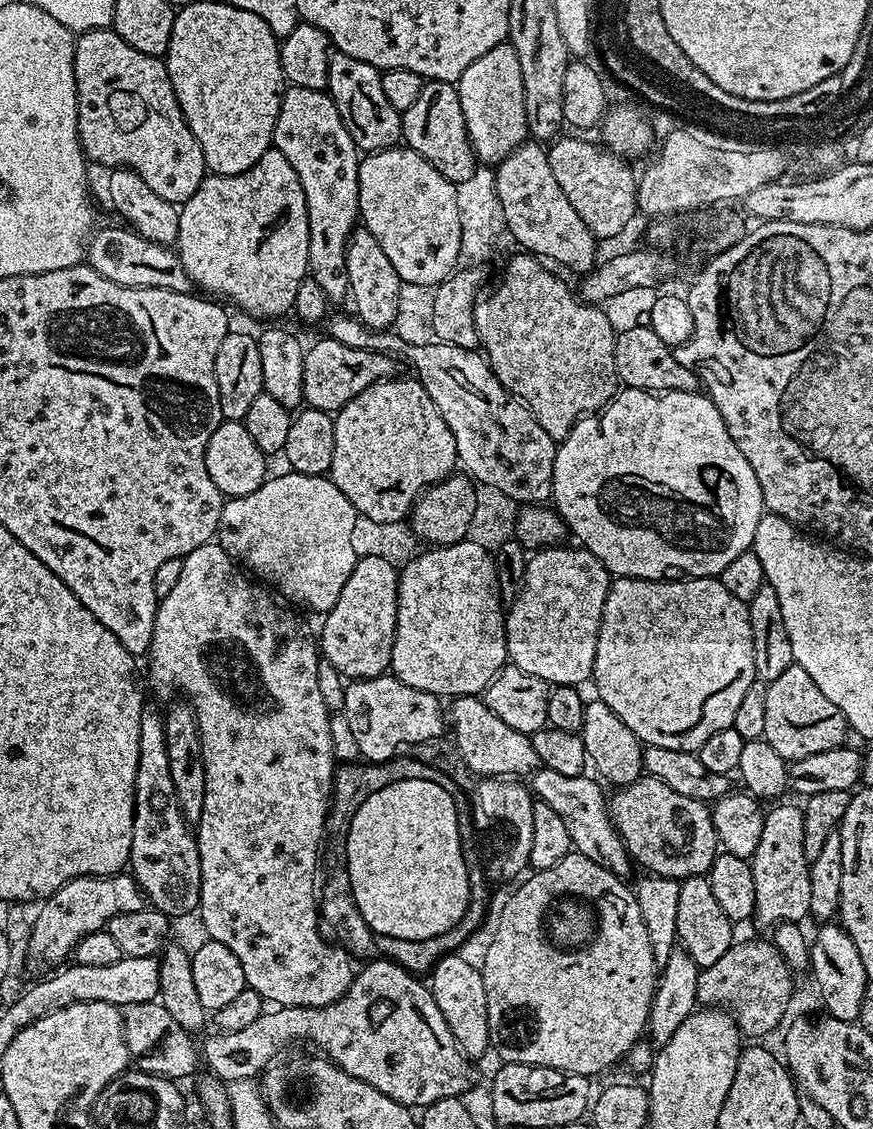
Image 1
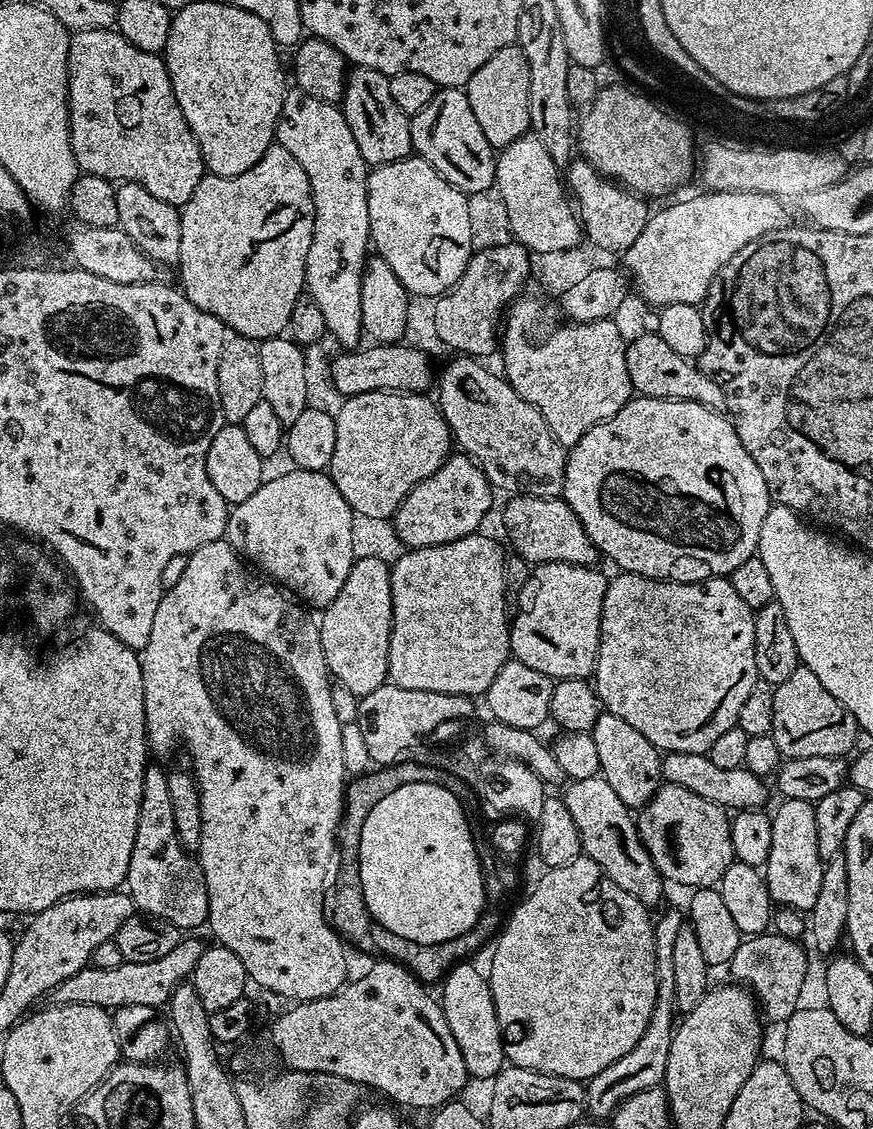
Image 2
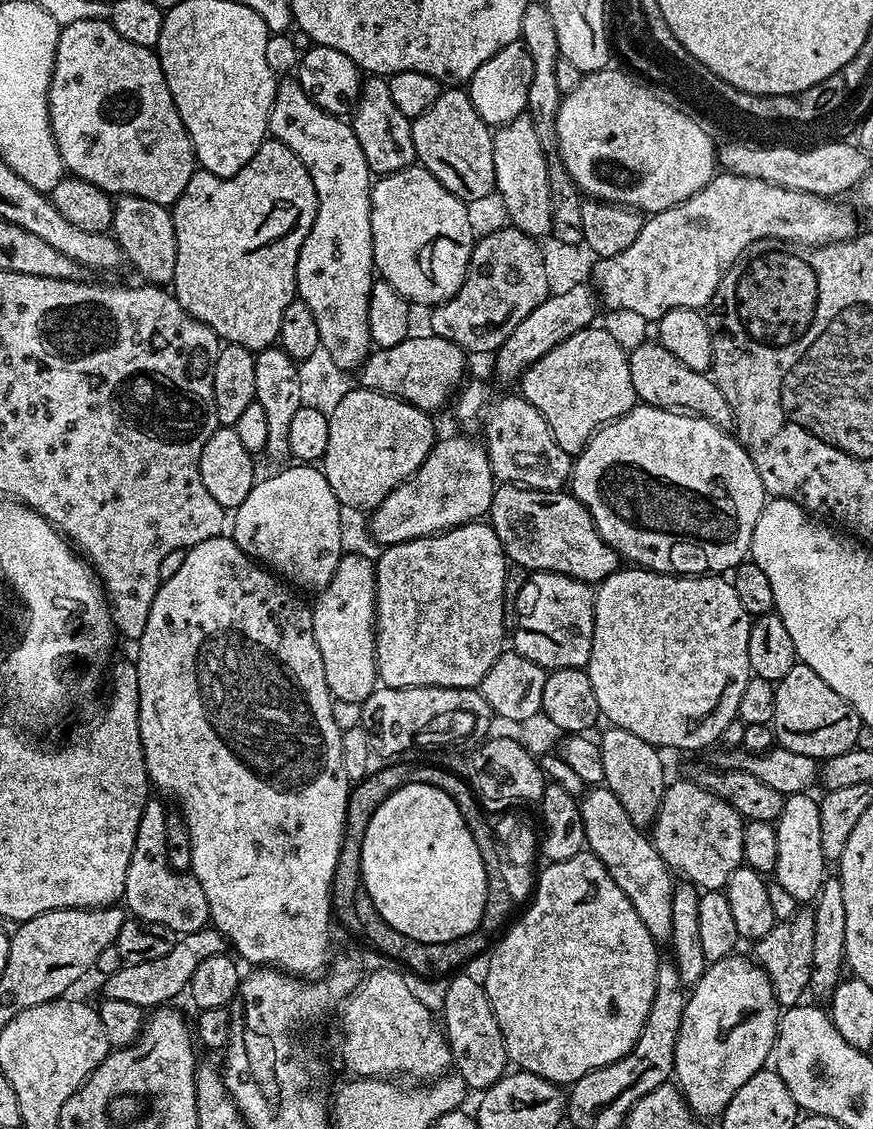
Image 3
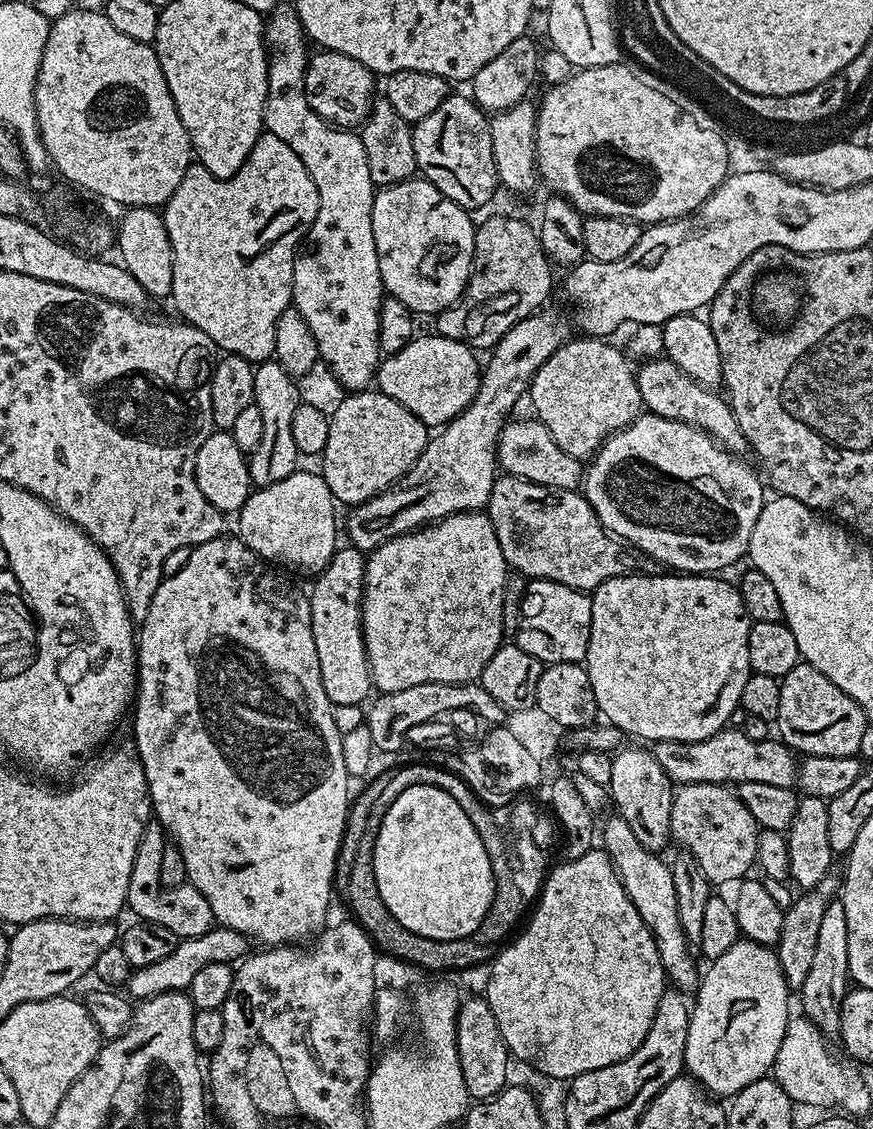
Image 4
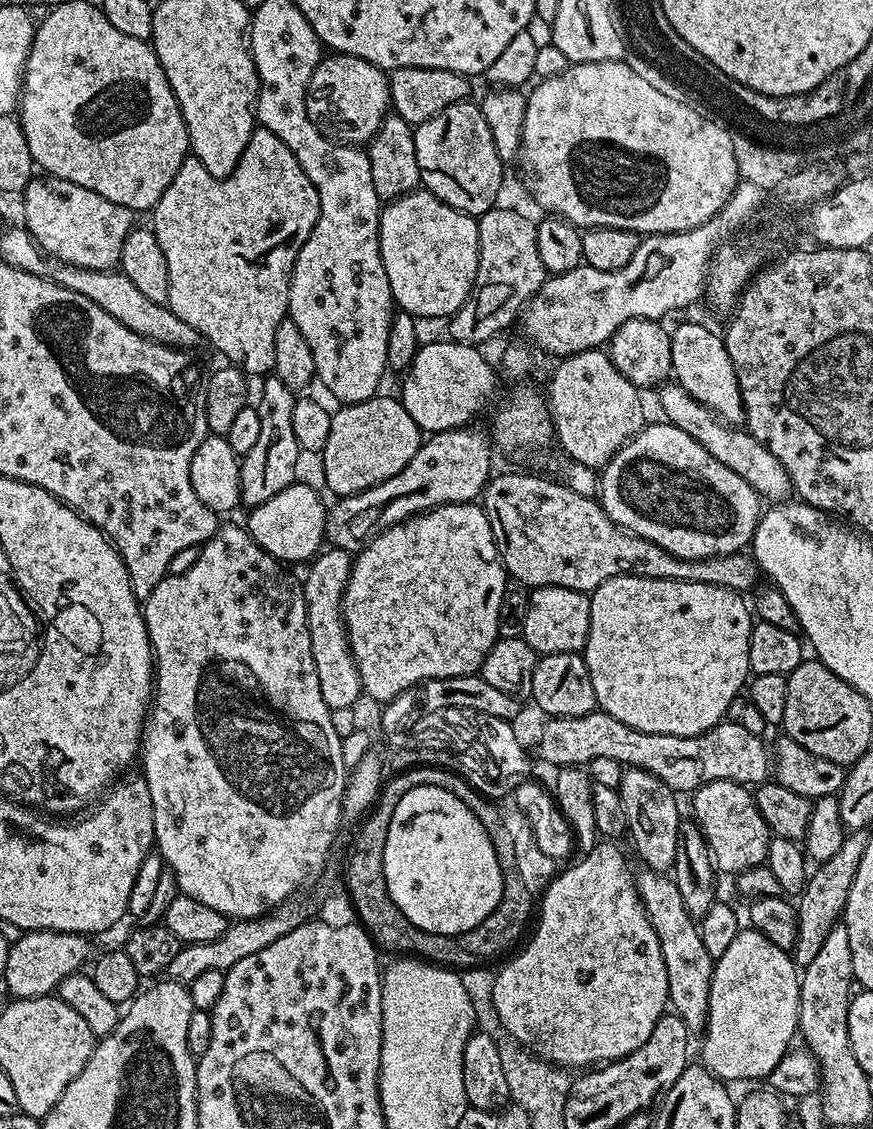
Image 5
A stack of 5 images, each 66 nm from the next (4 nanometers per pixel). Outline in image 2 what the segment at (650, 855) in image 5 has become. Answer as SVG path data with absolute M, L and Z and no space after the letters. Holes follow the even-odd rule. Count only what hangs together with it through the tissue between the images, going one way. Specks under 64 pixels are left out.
M607 710L601 711L600 717L594 722L591 736L595 749L598 750L599 775L603 776L606 782L610 782L614 794L622 798L629 810L643 808L662 783L661 753L646 737L638 734L638 730L630 726L630 722L622 722L618 714Z

